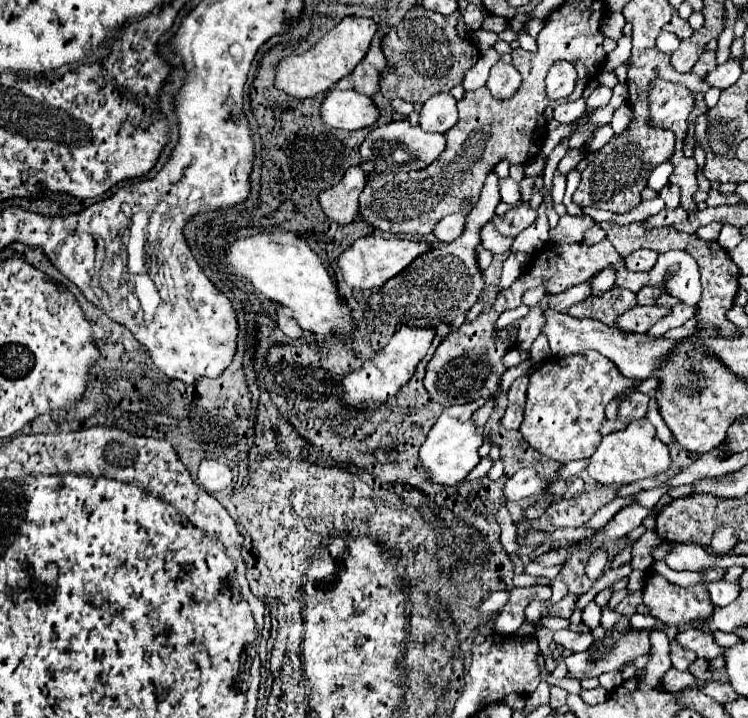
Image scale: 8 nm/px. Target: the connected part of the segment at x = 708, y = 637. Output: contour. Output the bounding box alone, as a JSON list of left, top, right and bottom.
[674,629,722,659]

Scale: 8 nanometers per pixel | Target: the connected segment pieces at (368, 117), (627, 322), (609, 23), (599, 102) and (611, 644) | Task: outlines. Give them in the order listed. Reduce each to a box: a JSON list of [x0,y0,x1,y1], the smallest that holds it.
[[320,87,378,131],[616,305,670,333],[602,13,626,39],[586,85,612,111],[568,631,650,681]]

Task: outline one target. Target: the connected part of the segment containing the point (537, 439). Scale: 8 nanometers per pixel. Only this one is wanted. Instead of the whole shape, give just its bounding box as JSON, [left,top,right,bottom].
[520,351,650,463]

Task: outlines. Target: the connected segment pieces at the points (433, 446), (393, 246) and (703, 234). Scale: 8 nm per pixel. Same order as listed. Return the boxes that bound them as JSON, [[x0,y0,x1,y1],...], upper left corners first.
[[418,399,484,487],[338,237,428,289],[696,223,720,241]]

